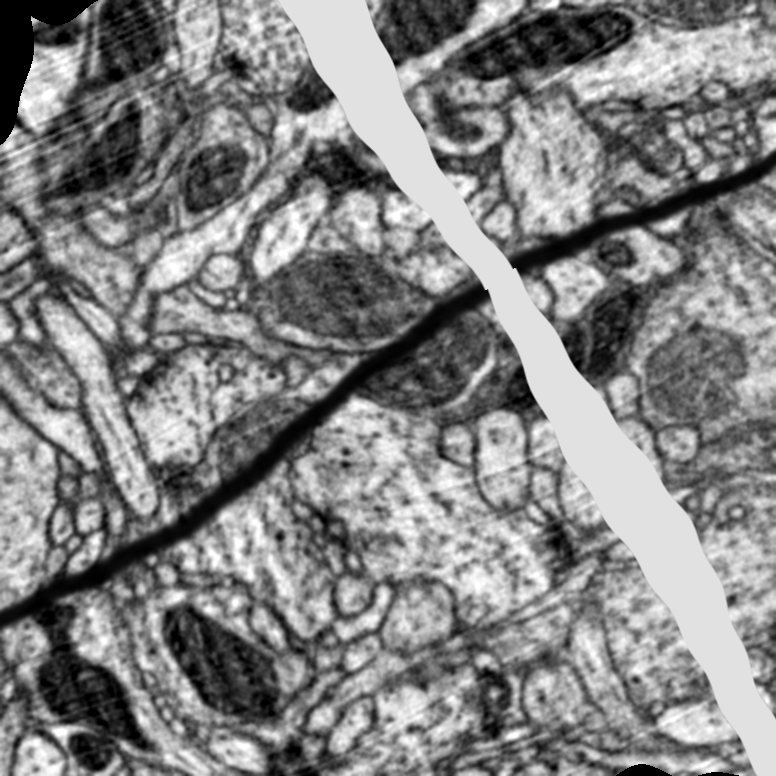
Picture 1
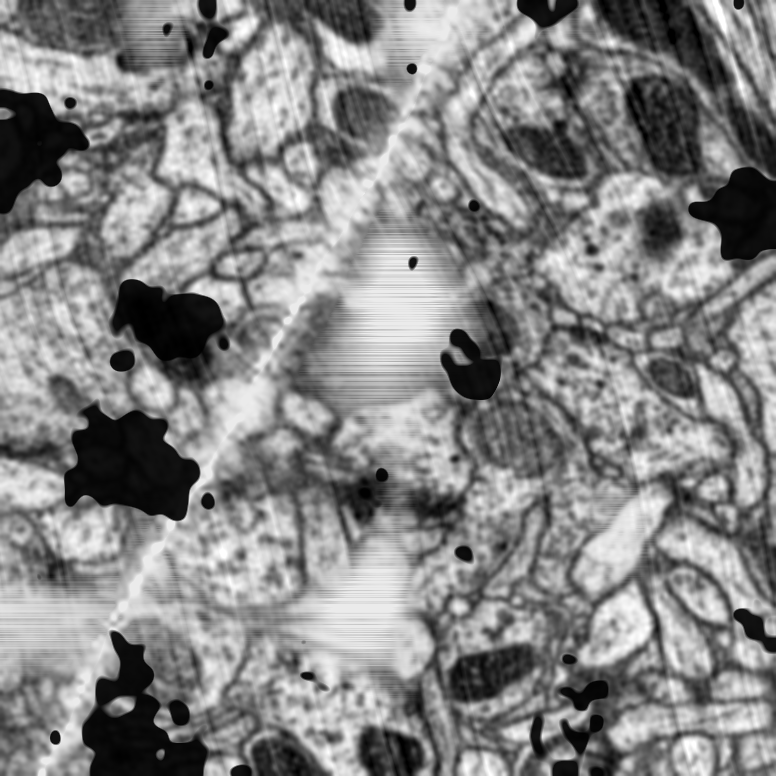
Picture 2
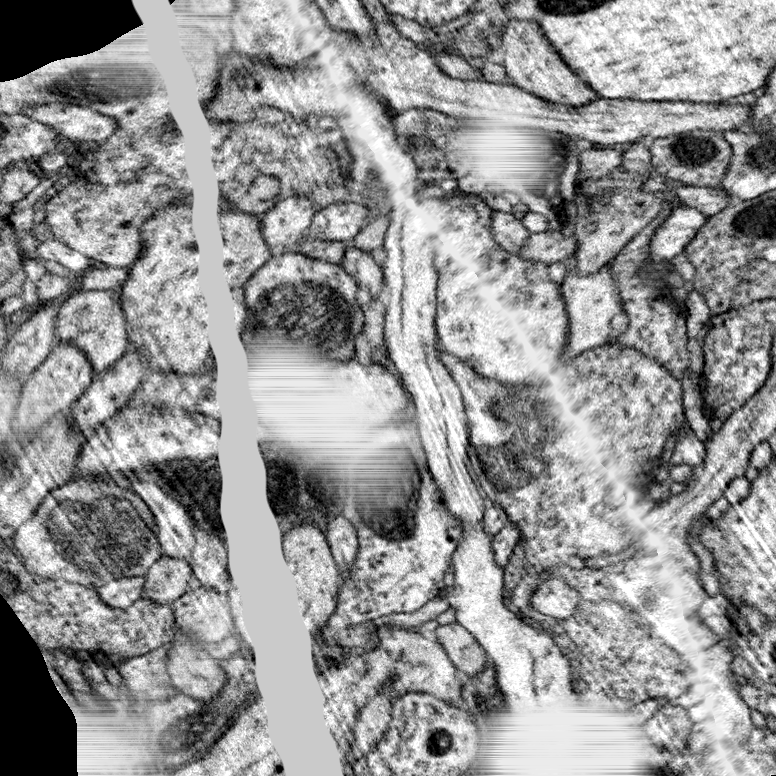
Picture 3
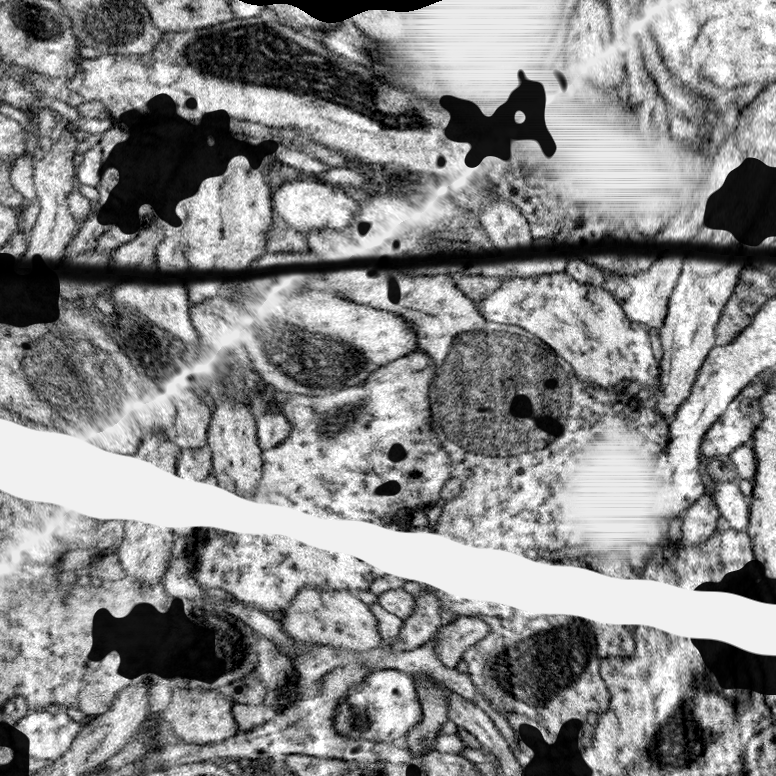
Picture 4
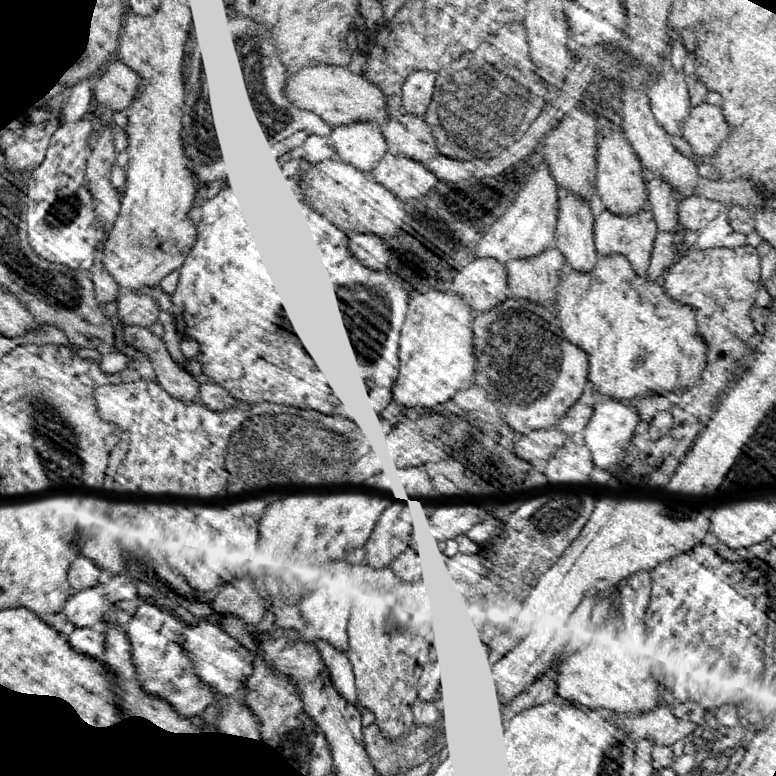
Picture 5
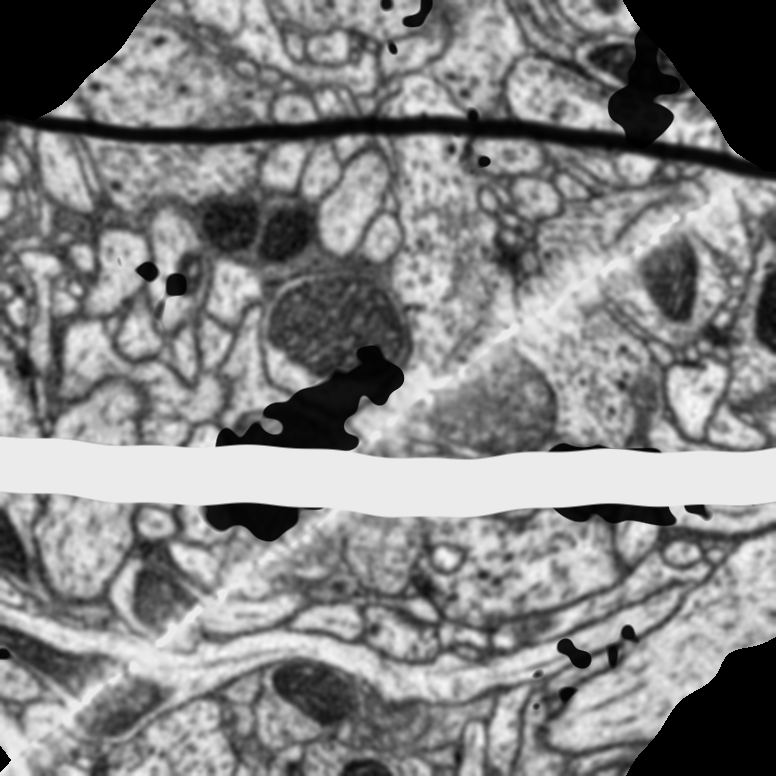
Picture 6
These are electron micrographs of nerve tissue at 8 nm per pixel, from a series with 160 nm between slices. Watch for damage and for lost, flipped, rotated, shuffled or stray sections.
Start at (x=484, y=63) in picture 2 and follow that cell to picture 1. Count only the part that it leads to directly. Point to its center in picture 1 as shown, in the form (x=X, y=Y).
(x=218, y=273)

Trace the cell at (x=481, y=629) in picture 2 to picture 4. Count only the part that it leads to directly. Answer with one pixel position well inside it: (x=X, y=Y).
(x=543, y=669)

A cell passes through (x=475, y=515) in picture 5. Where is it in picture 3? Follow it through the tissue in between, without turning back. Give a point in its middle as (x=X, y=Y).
(x=508, y=227)

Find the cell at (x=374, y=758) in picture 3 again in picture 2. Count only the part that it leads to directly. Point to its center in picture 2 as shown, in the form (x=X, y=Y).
(x=413, y=648)

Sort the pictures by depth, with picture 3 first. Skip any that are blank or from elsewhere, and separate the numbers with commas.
3, 5, 4, 1, 6, 2

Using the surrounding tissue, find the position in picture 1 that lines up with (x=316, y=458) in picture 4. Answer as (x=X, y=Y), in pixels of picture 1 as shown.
(x=422, y=482)

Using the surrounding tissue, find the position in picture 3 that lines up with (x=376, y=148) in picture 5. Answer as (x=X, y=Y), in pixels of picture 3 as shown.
(x=198, y=580)

